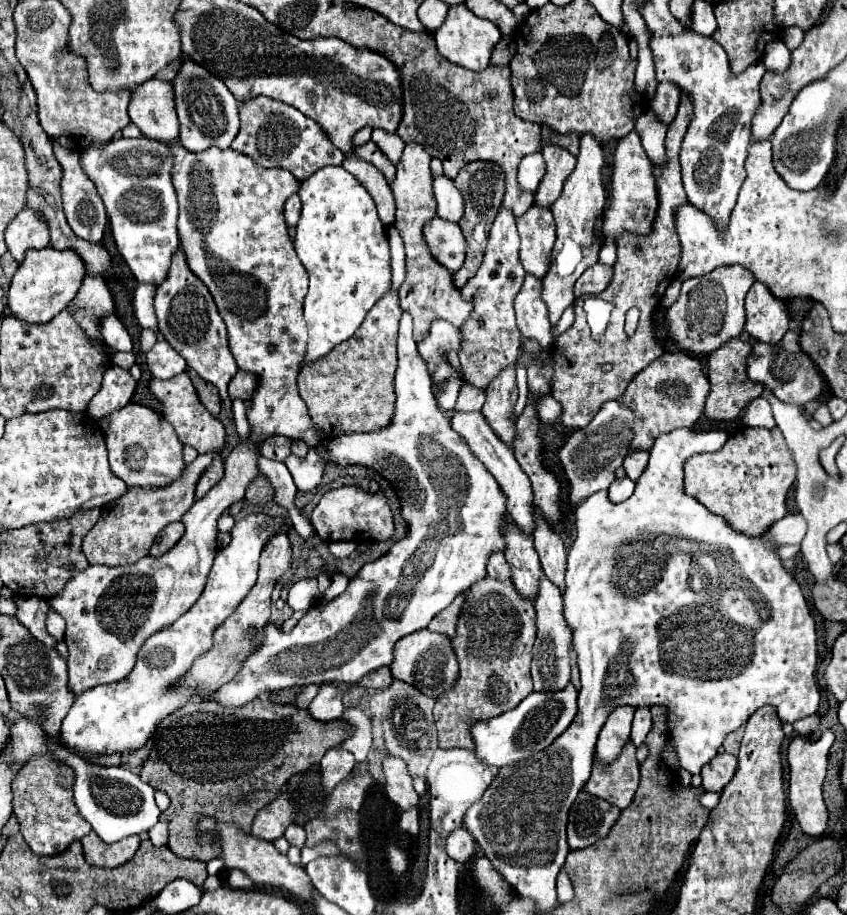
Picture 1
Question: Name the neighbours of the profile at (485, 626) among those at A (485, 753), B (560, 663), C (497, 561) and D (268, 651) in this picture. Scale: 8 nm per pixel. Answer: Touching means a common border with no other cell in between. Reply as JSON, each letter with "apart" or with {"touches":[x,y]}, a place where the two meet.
{"A":{"touches":[492,717]},"B":{"touches":[532,646]},"C":{"touches":[498,579]},"D":{"touches":[473,583]}}

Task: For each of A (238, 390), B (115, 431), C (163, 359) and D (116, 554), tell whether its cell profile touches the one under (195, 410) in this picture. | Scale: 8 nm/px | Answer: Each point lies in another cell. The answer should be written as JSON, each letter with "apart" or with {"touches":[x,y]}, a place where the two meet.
{"A":"apart","B":{"touches":[174,429]},"C":{"touches":[168,378]},"D":{"touches":[209,451]}}

